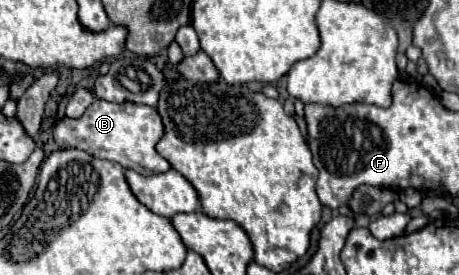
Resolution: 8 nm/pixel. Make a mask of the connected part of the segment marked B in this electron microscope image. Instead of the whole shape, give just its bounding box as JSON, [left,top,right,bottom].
[52,99,170,175]

